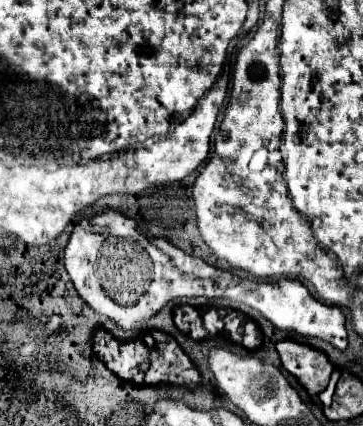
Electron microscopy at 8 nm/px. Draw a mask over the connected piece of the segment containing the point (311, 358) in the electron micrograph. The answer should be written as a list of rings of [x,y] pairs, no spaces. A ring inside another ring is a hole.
[[[295,340],[277,342],[277,352],[281,356],[283,368],[291,372],[309,392],[313,402],[319,404],[319,394],[329,384],[329,376],[333,372],[331,360],[321,350],[299,344]]]

